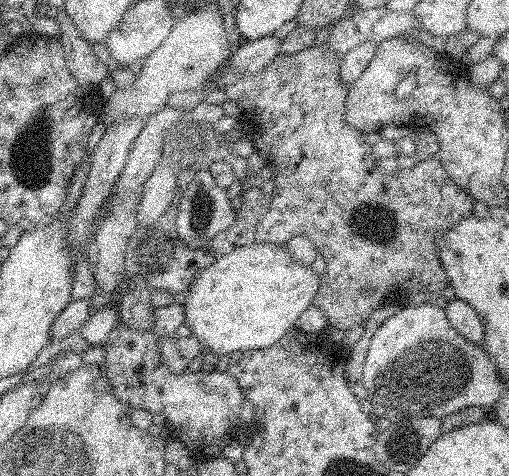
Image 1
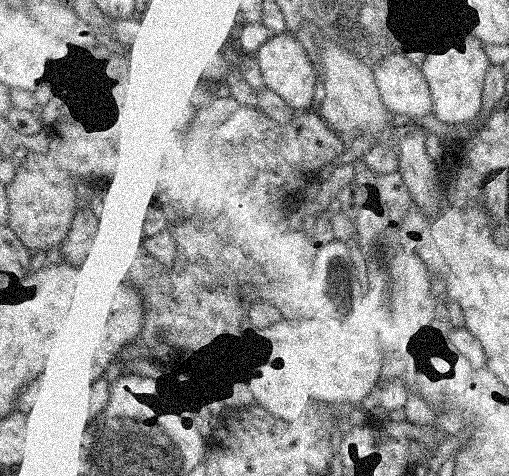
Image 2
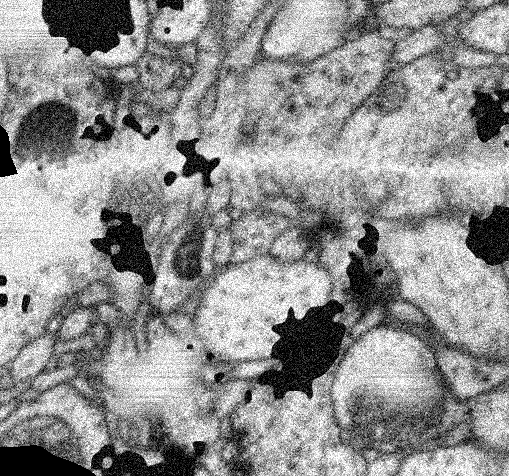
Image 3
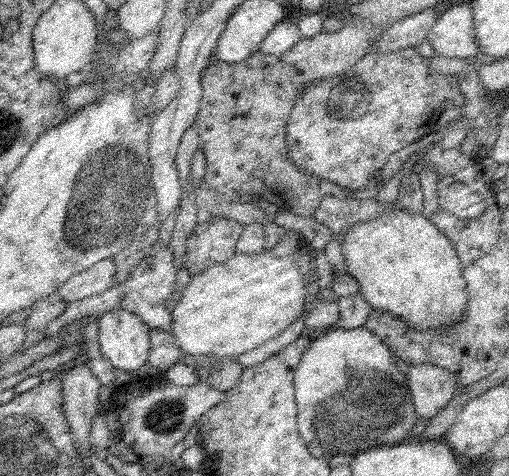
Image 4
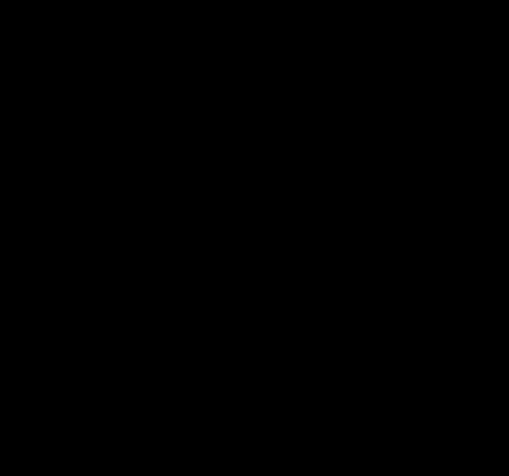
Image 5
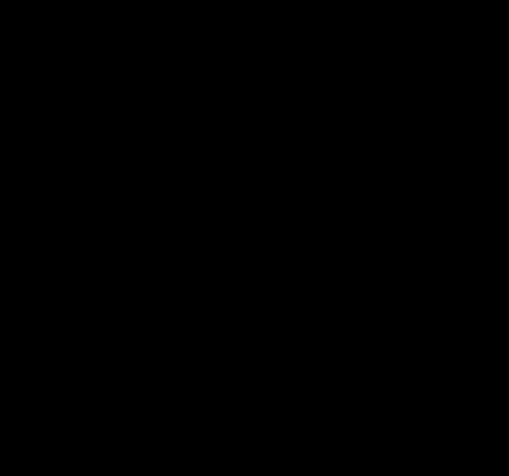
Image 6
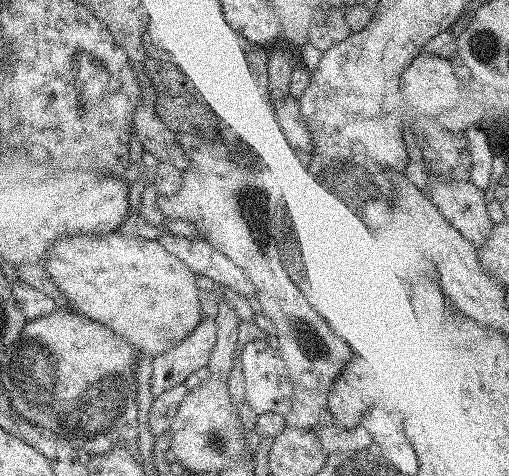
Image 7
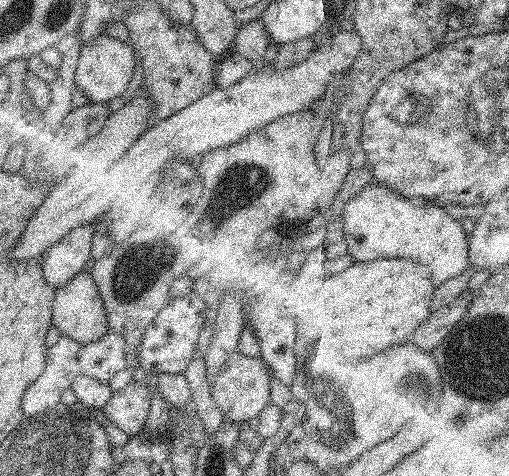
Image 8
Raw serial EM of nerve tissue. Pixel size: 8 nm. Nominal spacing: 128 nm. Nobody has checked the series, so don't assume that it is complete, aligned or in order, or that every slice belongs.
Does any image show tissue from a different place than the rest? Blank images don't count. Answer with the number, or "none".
none

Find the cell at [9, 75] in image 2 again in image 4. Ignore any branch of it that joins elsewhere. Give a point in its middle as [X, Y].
[502, 15]

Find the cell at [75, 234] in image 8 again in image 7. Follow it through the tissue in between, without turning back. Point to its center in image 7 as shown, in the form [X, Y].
[429, 308]

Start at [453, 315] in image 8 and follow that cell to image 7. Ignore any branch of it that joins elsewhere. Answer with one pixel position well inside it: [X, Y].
[38, 305]

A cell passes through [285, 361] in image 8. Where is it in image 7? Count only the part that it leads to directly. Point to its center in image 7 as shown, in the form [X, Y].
[175, 368]

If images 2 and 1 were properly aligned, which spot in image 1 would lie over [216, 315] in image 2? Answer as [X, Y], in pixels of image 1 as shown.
[350, 234]

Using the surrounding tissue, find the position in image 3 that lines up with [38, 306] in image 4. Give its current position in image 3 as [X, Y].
[76, 304]

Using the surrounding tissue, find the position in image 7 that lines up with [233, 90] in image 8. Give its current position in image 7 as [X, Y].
[293, 98]

